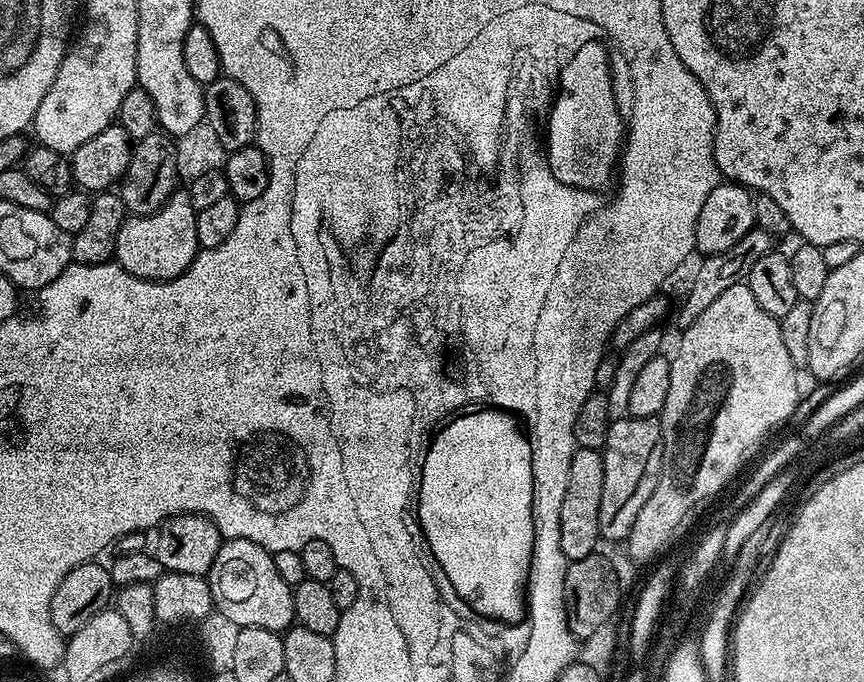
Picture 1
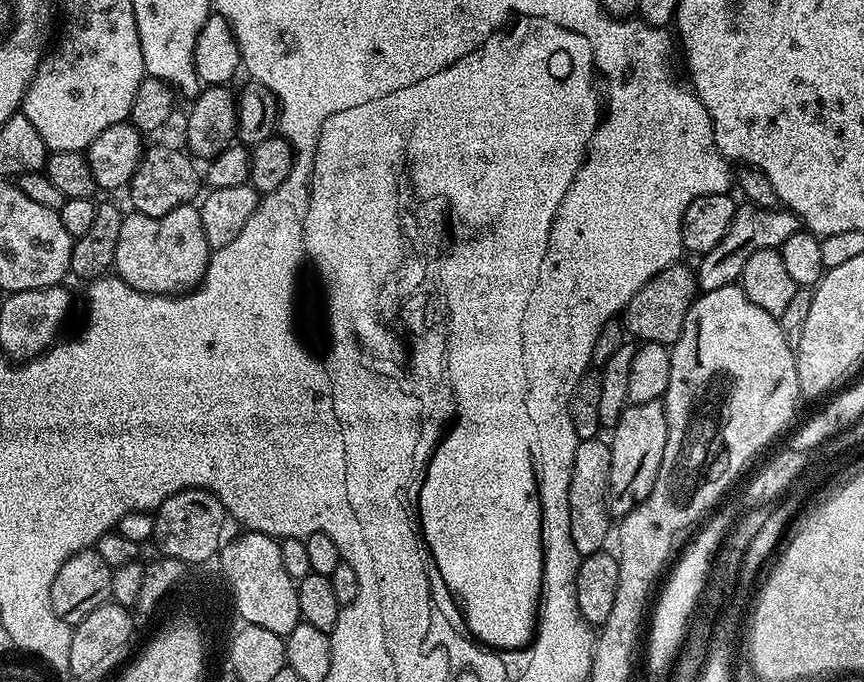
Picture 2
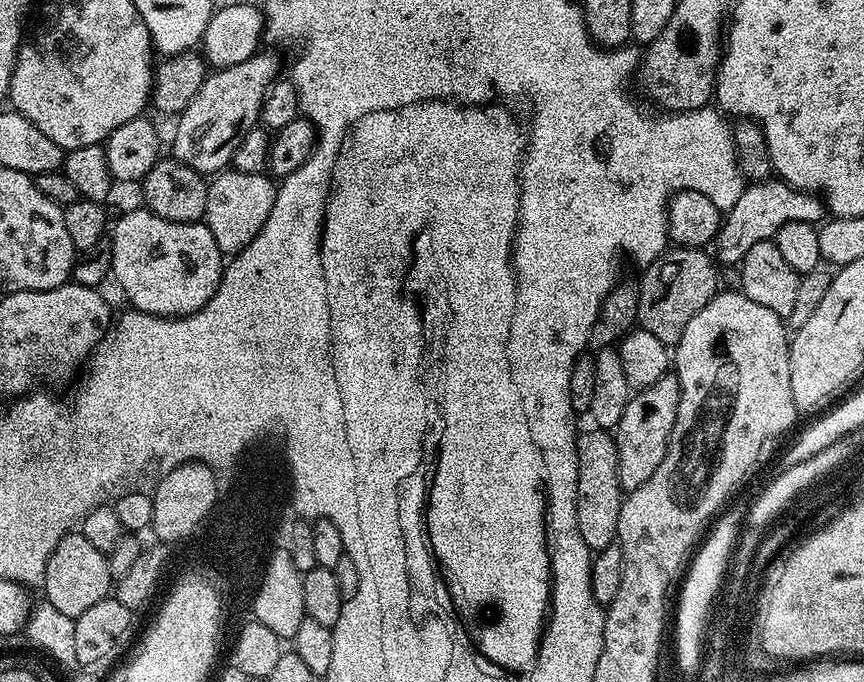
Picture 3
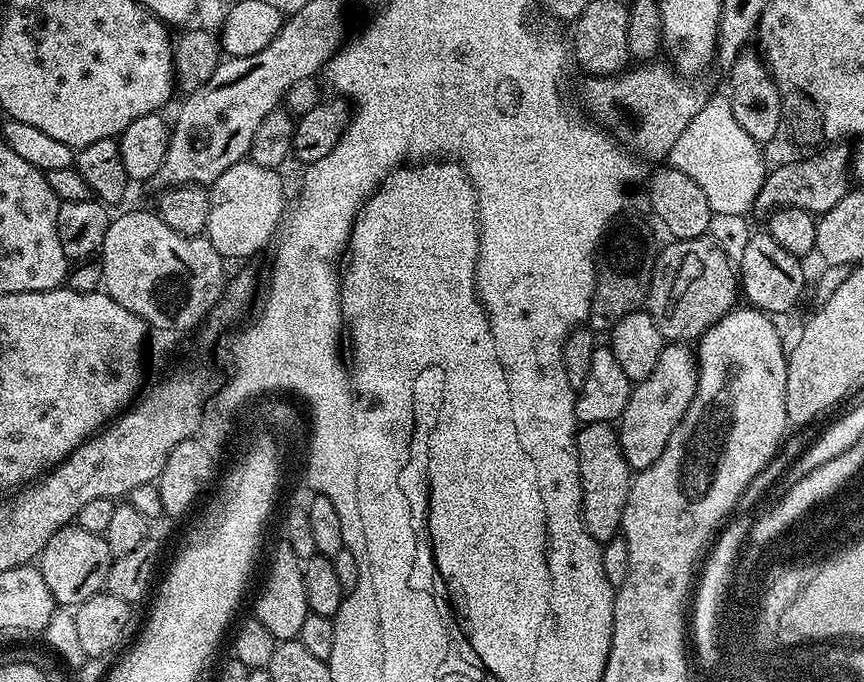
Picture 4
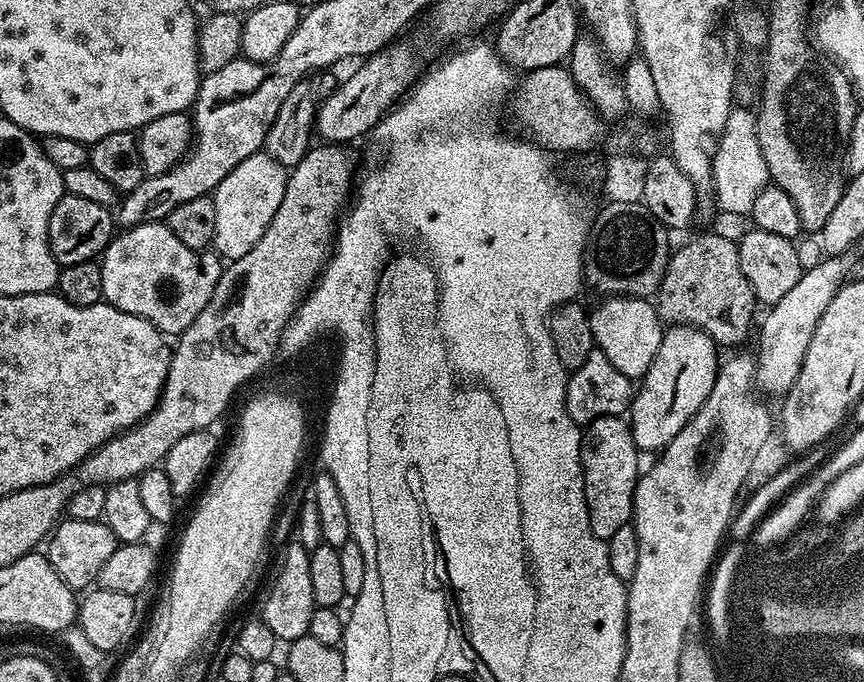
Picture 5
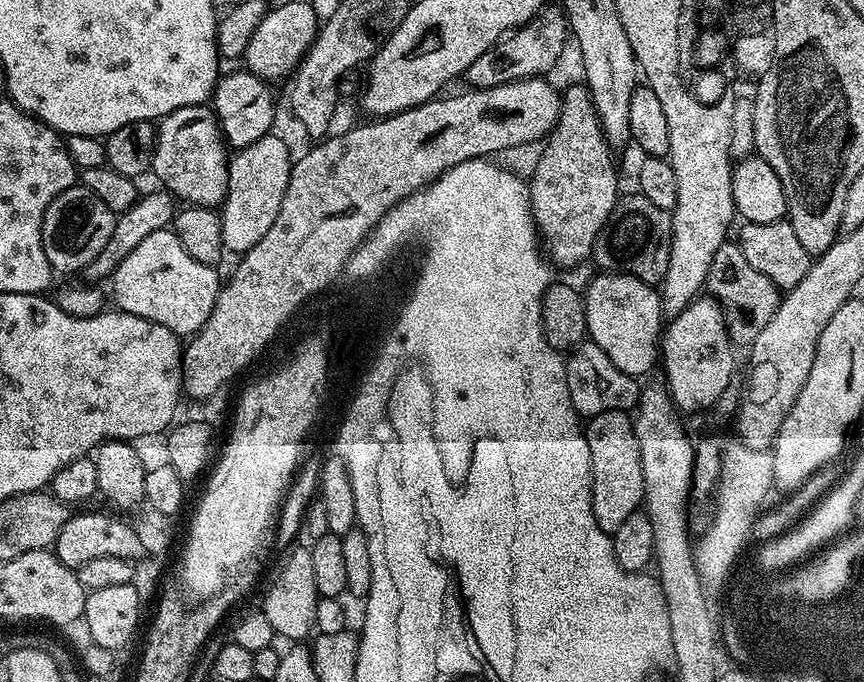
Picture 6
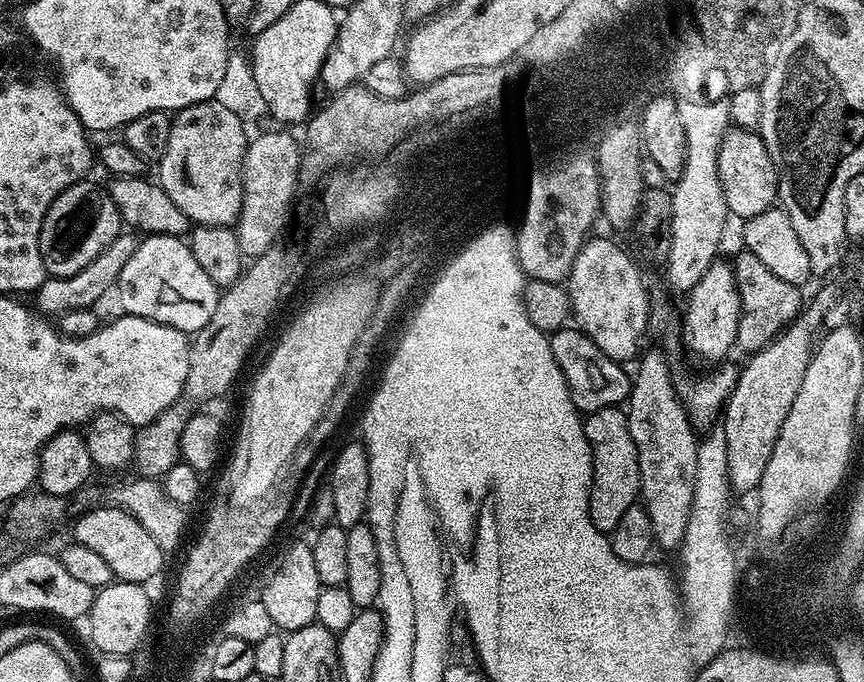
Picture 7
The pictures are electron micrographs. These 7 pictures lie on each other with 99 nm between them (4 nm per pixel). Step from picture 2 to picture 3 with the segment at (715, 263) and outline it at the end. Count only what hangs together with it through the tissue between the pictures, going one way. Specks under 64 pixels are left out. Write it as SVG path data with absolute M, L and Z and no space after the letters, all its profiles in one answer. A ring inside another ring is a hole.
M769 178L761 180L760 183L749 183L744 189L742 198L738 198L738 202L734 202L734 206L727 209L723 217L720 233L714 241L715 259L721 265L722 263L739 265L746 250L758 246L758 242L775 238L778 230L786 226L786 222L810 222L819 225L825 216L826 205L819 195L792 188L785 180Z

